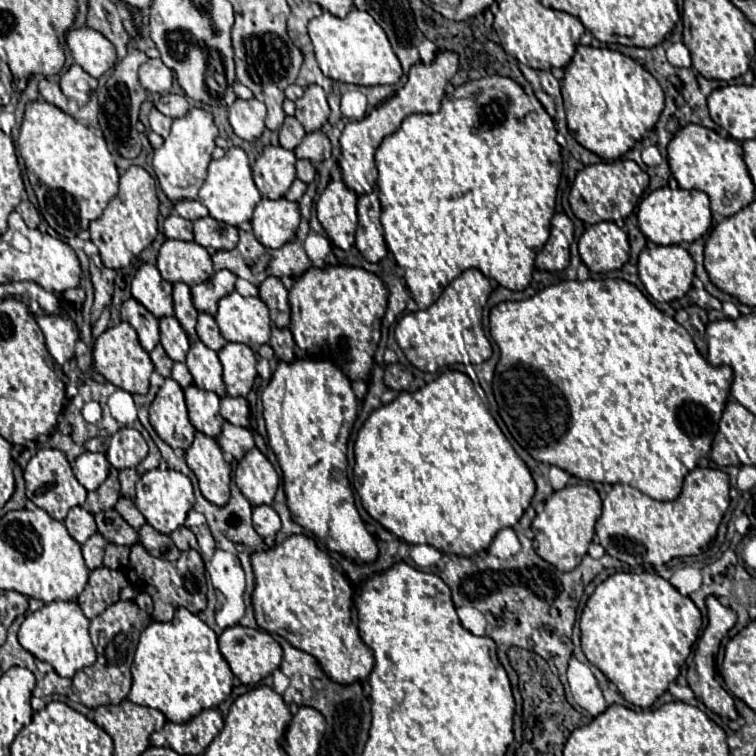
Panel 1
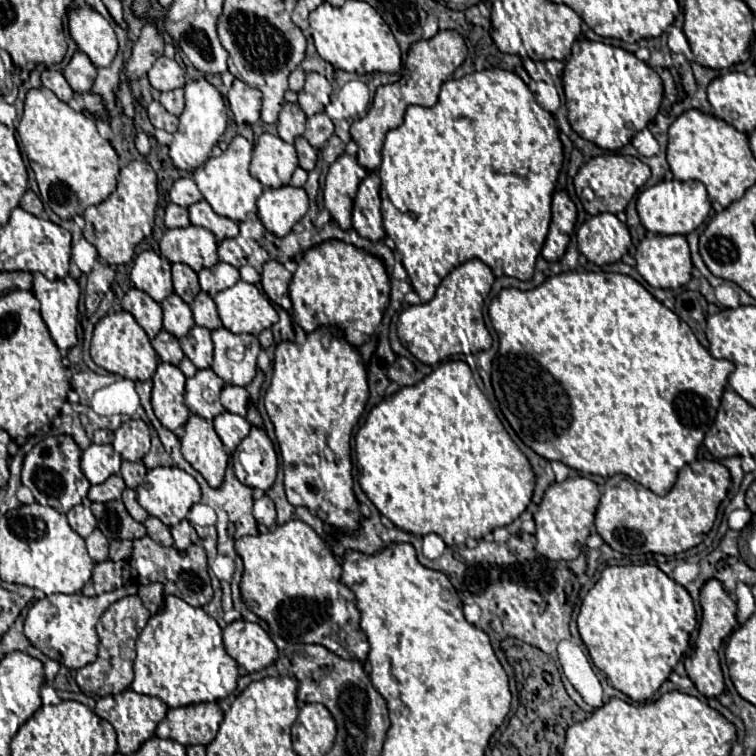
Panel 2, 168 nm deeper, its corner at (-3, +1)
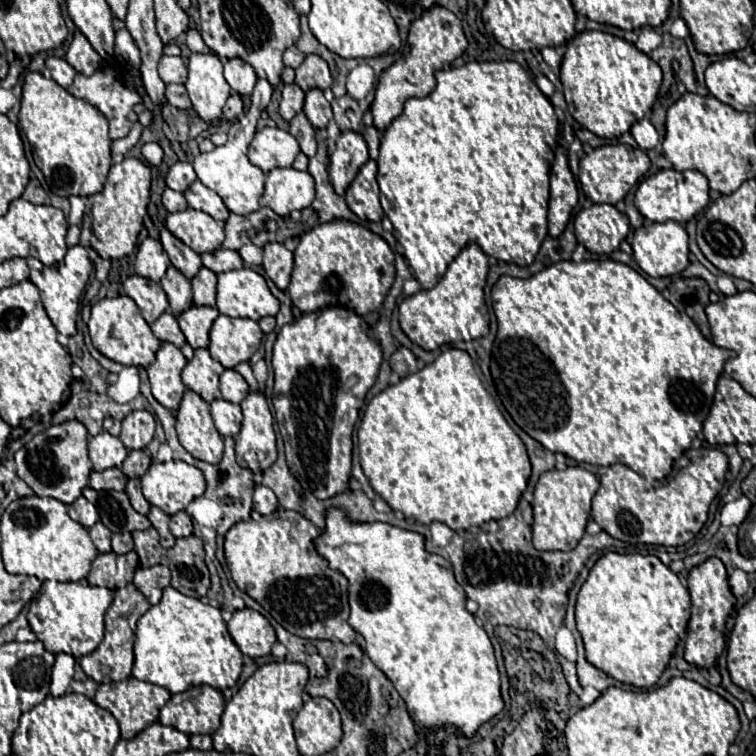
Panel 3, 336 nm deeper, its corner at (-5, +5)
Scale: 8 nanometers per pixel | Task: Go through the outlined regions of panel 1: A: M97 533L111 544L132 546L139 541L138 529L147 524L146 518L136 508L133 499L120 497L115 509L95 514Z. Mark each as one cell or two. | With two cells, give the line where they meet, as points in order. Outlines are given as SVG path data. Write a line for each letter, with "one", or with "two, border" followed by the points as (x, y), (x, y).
A: two, border (114, 509), (126, 520), (137, 531)

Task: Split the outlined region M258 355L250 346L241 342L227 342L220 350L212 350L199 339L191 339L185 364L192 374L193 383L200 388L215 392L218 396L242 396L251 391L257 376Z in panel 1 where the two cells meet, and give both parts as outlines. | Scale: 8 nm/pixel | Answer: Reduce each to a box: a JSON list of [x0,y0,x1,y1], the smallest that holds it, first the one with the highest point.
[[185,339,226,396],[217,342,257,397]]

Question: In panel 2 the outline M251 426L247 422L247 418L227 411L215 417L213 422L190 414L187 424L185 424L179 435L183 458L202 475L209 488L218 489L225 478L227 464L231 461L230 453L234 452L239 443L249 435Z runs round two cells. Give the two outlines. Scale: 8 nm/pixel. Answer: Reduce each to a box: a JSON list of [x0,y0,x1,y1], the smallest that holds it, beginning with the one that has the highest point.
[[212,411,252,453],[179,414,231,488]]

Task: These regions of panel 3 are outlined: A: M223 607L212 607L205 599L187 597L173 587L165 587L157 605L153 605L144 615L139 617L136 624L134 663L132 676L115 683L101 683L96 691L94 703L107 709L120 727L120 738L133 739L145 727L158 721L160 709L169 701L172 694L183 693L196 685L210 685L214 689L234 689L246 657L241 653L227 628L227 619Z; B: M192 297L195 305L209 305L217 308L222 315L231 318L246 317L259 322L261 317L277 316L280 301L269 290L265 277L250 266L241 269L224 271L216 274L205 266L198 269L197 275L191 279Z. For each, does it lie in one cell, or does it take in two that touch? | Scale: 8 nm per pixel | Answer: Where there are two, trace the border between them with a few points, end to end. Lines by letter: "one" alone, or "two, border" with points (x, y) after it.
A: two, border (132, 676), (164, 686), (171, 694)
B: two, border (218, 274), (215, 290), (214, 305)

